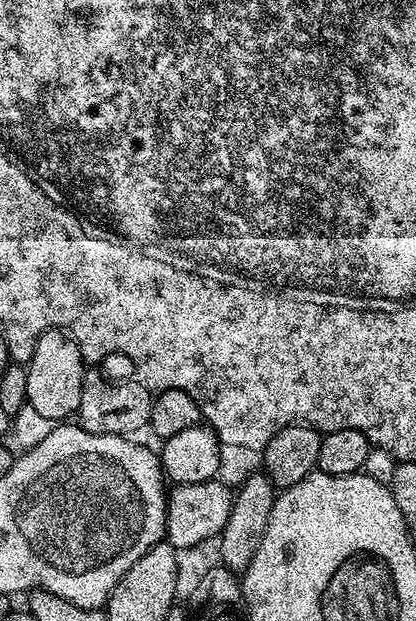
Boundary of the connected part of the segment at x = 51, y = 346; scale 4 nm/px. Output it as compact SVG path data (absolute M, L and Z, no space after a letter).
M51 330L42 335L36 342L34 353L30 363L25 365L28 374L28 394L26 402L34 407L39 414L44 414L44 418L52 418L55 422L65 421L77 413L80 406L80 394L82 393L82 374L84 371L84 361L78 343L70 339L65 332L61 330Z

